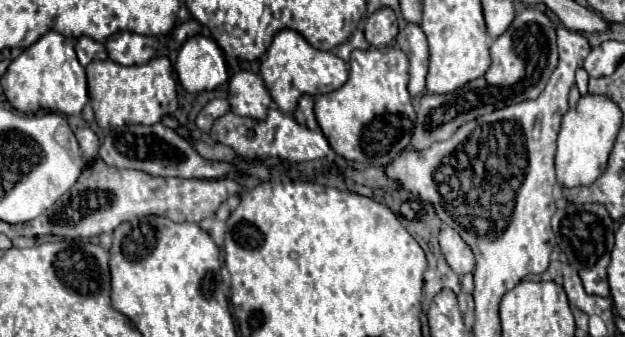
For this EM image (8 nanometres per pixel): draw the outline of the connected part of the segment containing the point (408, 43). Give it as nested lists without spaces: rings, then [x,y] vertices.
[[[406,25],[396,37],[398,47],[410,59],[410,83],[408,91],[412,97],[420,97],[426,91],[426,73],[428,73],[428,41],[418,25]]]

